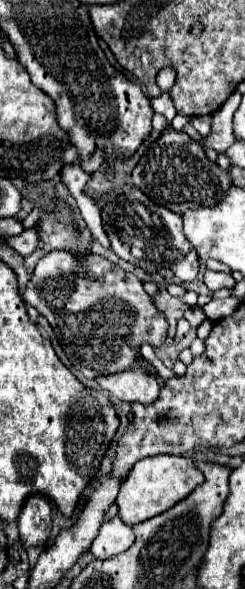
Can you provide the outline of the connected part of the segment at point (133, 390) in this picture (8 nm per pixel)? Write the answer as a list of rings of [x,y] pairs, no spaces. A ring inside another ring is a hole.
[[[141,368],[125,370],[121,374],[111,374],[111,376],[101,376],[97,378],[99,386],[115,398],[125,400],[125,402],[141,402],[141,404],[151,404],[159,396],[159,384],[153,376],[147,376]]]

